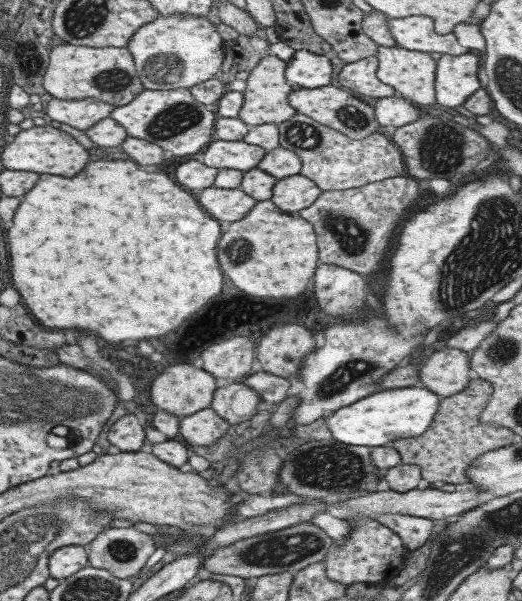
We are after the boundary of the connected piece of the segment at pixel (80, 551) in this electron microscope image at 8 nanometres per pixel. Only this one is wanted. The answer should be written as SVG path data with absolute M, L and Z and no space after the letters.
M81 545L55 547L48 556L48 573L53 579L65 579L87 565L87 548Z

